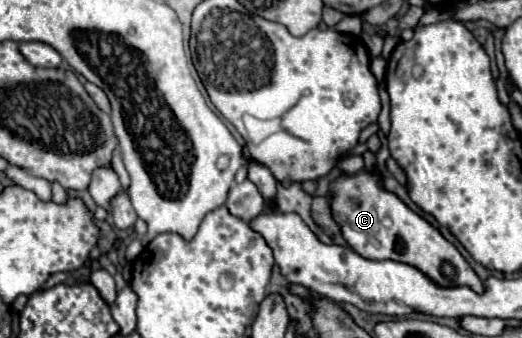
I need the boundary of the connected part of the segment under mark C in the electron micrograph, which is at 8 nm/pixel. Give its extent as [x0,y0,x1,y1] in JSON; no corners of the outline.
[329,164,483,292]

